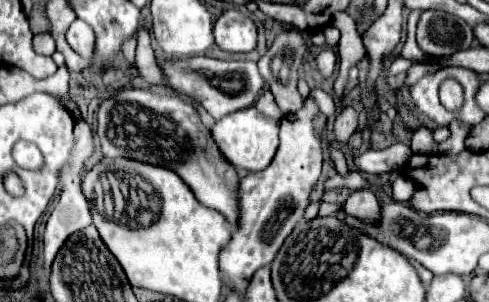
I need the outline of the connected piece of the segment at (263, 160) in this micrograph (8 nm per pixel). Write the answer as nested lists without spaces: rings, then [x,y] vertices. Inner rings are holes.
[[[250,106],[250,108],[232,112],[226,118],[218,120],[216,126],[212,128],[212,138],[218,144],[224,158],[232,162],[234,168],[258,172],[258,170],[264,170],[272,162],[278,150],[278,126],[280,126],[280,120],[268,118],[260,114],[254,106]]]

